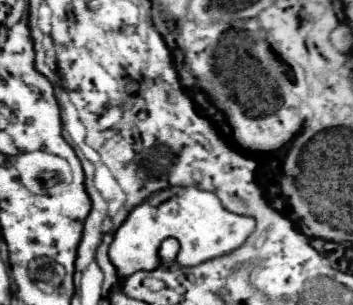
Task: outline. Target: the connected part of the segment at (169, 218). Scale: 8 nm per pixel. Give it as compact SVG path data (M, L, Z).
M176 187L176 193L166 201L163 201L163 193L170 191L164 189L152 194L132 211L132 215L128 215L128 219L114 235L108 255L114 255L114 251L122 251L122 259L130 263L130 273L138 269L160 267L158 247L162 239L170 235L180 243L176 261L182 267L192 267L208 259L232 253L234 249L242 247L242 243L246 243L246 239L254 233L256 227L254 217L230 213L224 209L219 198L212 192L200 191L196 187Z

